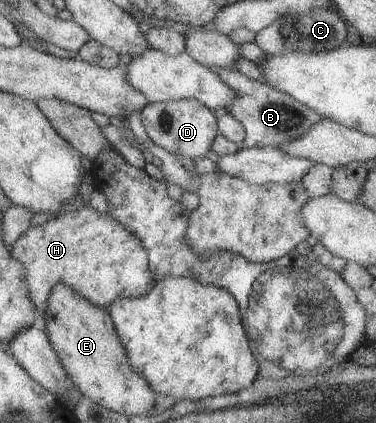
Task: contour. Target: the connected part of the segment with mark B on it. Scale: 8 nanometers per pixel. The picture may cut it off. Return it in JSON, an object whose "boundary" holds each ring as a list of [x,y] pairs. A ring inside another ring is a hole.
{"boundary":[[[219,68],[215,69],[214,72],[235,93],[235,99],[231,99],[231,103],[225,109],[243,124],[246,131],[244,145],[247,148],[255,148],[259,143],[263,146],[277,148],[279,145],[283,145],[285,141],[289,143],[293,139],[307,135],[309,129],[323,119],[317,111],[309,109],[307,105],[299,103],[297,99],[269,87],[266,83],[245,76],[237,68]]]}

